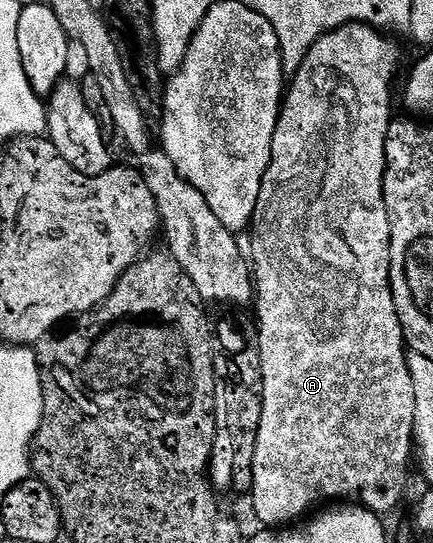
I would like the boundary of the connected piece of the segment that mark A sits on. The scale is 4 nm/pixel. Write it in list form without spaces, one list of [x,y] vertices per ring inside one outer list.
[[[346,24],[346,25],[345,25],[345,26],[341,26],[341,27],[340,27],[340,28],[338,28],[338,29],[337,29],[337,30],[333,30],[333,31],[332,31],[332,32],[326,32],[326,34],[324,34],[324,35],[323,35],[323,36],[322,36],[322,37],[321,37],[321,39],[320,39],[320,40],[319,40],[319,41],[318,41],[318,42],[317,42],[317,43],[315,43],[315,44],[314,44],[314,46],[312,46],[312,47],[311,47],[311,49],[310,49],[310,50],[309,50],[309,51],[307,51],[307,53],[306,53],[306,54],[304,54],[304,56],[303,56],[303,61],[302,61],[302,62],[301,62],[301,66],[300,66],[300,67],[299,67],[299,68],[298,68],[298,69],[297,69],[297,71],[295,71],[295,73],[294,73],[294,74],[293,74],[293,75],[292,75],[292,76],[291,76],[291,77],[290,77],[290,80],[289,80],[289,87],[288,87],[288,88],[287,88],[287,89],[286,89],[286,92],[285,92],[285,95],[284,95],[284,97],[283,97],[283,107],[282,107],[282,108],[280,108],[280,110],[279,110],[279,121],[278,121],[278,122],[277,122],[277,130],[276,130],[276,131],[275,131],[275,133],[274,133],[274,134],[273,134],[273,146],[272,146],[272,147],[271,147],[271,161],[270,161],[270,162],[269,162],[269,166],[268,166],[268,167],[267,167],[267,169],[266,169],[266,170],[265,170],[265,178],[264,178],[264,179],[263,179],[263,181],[262,181],[262,182],[261,182],[261,198],[257,198],[257,210],[256,210],[256,211],[255,211],[255,213],[254,213],[254,214],[253,214],[253,218],[252,218],[252,219],[251,219],[251,223],[250,223],[250,225],[249,225],[249,233],[250,233],[250,232],[251,232],[251,252],[250,252],[250,248],[249,248],[249,264],[250,264],[250,267],[251,267],[251,268],[252,268],[252,269],[253,269],[253,296],[254,296],[254,299],[255,299],[255,300],[256,300],[256,301],[257,301],[257,303],[256,303],[256,304],[255,304],[255,305],[254,305],[254,308],[255,308],[255,307],[256,307],[256,308],[255,308],[255,312],[256,312],[256,314],[257,314],[257,315],[259,315],[259,340],[258,340],[258,336],[257,336],[257,347],[258,347],[258,349],[259,349],[259,357],[260,357],[260,358],[261,358],[261,370],[262,370],[262,371],[263,371],[263,409],[262,409],[262,410],[261,410],[261,422],[260,422],[260,423],[259,423],[259,429],[258,429],[258,430],[257,430],[257,446],[256,446],[256,447],[255,447],[255,457],[254,457],[254,458],[253,458],[253,482],[252,482],[252,483],[251,483],[251,491],[250,491],[250,493],[249,493],[249,499],[251,499],[251,504],[252,504],[252,506],[253,506],[253,507],[255,507],[255,516],[256,516],[256,518],[257,518],[257,519],[259,519],[259,520],[260,520],[260,522],[261,522],[261,523],[263,523],[263,524],[260,524],[260,525],[263,525],[263,526],[287,526],[287,525],[290,525],[290,524],[291,524],[291,523],[292,523],[292,522],[295,522],[295,521],[298,521],[298,520],[299,520],[299,519],[300,519],[300,518],[303,518],[303,517],[306,517],[306,516],[307,516],[307,515],[308,515],[308,513],[310,513],[310,512],[311,512],[311,511],[312,511],[312,509],[311,509],[311,510],[310,510],[310,508],[311,508],[311,507],[313,507],[313,506],[314,506],[314,504],[319,504],[319,503],[321,503],[321,502],[322,502],[322,500],[331,500],[331,501],[327,501],[327,502],[343,502],[343,501],[346,501],[346,500],[347,500],[347,499],[348,499],[348,498],[353,498],[353,500],[354,500],[354,503],[356,503],[356,504],[361,504],[361,505],[363,505],[363,507],[364,507],[364,508],[368,508],[368,510],[369,510],[369,511],[371,511],[371,512],[378,512],[378,513],[380,513],[380,514],[386,514],[386,512],[391,512],[391,511],[393,511],[393,510],[394,510],[394,508],[395,508],[395,507],[397,507],[397,506],[398,506],[398,504],[399,504],[399,503],[401,503],[401,502],[402,502],[402,500],[403,500],[403,491],[405,491],[405,490],[406,490],[406,488],[407,488],[407,467],[409,467],[409,466],[410,466],[410,464],[411,464],[411,467],[412,467],[412,464],[413,464],[413,441],[414,441],[414,438],[415,438],[415,395],[414,395],[414,394],[413,394],[413,374],[409,374],[409,366],[408,366],[408,365],[407,365],[407,357],[408,357],[408,355],[409,355],[409,349],[408,349],[408,347],[407,347],[407,341],[406,341],[406,340],[404,340],[404,339],[403,339],[403,327],[402,327],[402,326],[401,326],[401,318],[400,318],[400,317],[399,317],[399,315],[398,315],[398,314],[397,314],[397,306],[396,306],[396,305],[395,305],[395,303],[394,303],[394,302],[393,302],[393,290],[392,290],[392,289],[391,289],[391,223],[390,223],[390,222],[389,222],[389,210],[388,210],[388,209],[387,209],[387,207],[386,207],[386,206],[385,206],[385,194],[384,194],[384,193],[383,193],[383,179],[384,179],[384,178],[385,178],[385,170],[386,170],[386,169],[387,169],[387,135],[388,135],[388,134],[389,134],[389,130],[390,130],[390,129],[391,129],[391,121],[392,121],[392,119],[393,119],[393,113],[391,113],[391,83],[393,83],[393,82],[394,82],[394,80],[395,80],[395,71],[397,71],[397,70],[398,70],[398,68],[399,68],[399,48],[398,48],[398,46],[397,46],[397,45],[395,45],[395,44],[394,44],[394,42],[393,42],[393,41],[391,41],[391,40],[390,40],[390,38],[389,38],[389,37],[387,37],[387,36],[390,36],[390,35],[387,35],[387,34],[384,34],[384,33],[383,33],[383,32],[382,32],[382,31],[380,31],[380,29],[378,29],[378,28],[372,28],[372,27],[371,27],[371,25],[369,25],[369,24]]]

